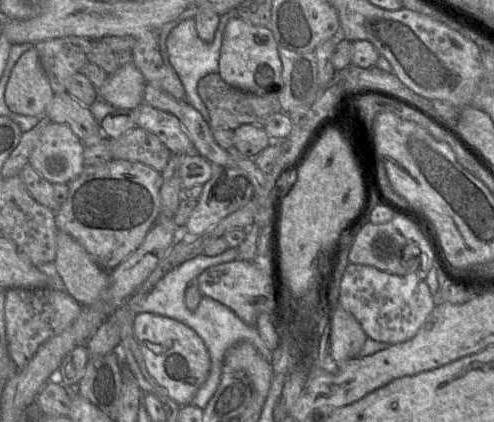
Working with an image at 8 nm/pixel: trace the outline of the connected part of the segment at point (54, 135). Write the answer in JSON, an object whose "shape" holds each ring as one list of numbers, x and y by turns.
{"shape":[[47,122,29,165,52,184,68,184,85,168,84,144,63,124]]}

